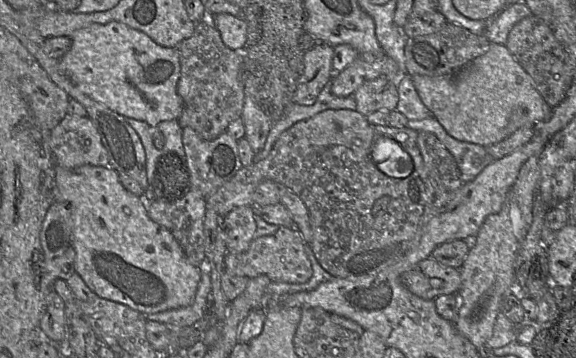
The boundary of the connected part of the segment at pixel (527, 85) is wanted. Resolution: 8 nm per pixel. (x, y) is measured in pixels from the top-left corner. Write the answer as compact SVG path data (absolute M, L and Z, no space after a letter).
M490 44L489 49L452 76L415 75L414 87L422 103L446 132L462 142L488 147L518 129L545 122L553 110L505 45Z

